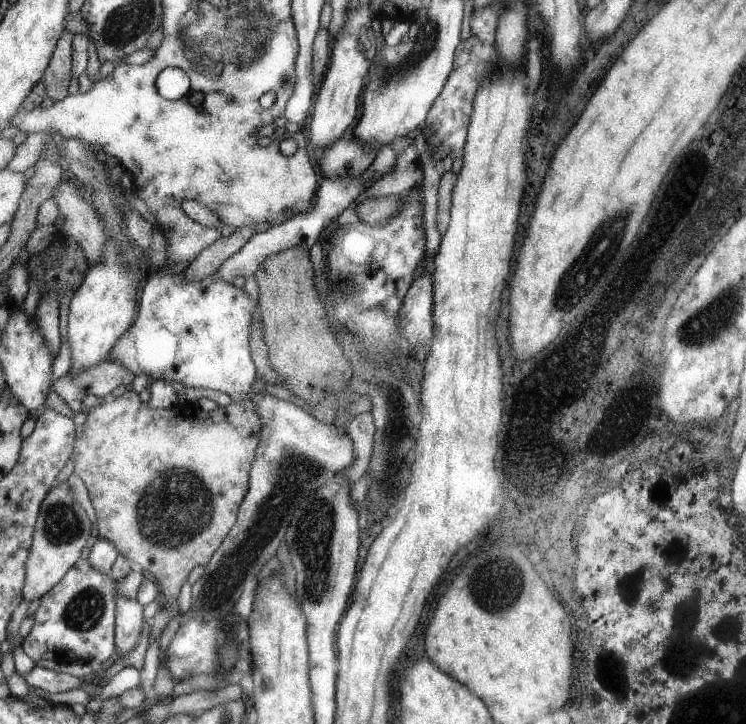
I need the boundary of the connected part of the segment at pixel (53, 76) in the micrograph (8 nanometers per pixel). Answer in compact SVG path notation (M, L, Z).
M66 29L56 49L53 61L45 74L48 95L54 103L66 100L74 80L74 32Z

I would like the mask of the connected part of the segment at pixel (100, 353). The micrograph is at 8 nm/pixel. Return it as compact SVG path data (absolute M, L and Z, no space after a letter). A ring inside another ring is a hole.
M104 230L106 237L106 248L104 248L104 262L102 264L94 264L89 266L88 272L81 285L75 290L73 300L71 302L70 314L69 314L69 333L68 339L71 347L71 370L70 374L74 372L82 372L82 370L88 370L92 366L104 362L108 356L110 356L110 350L112 346L116 345L118 338L130 328L130 324L134 322L134 308L136 308L136 288L134 288L134 278L124 270L132 270L134 272L134 266L129 266L125 262L125 255L122 254L122 248L118 246L118 238L112 240L112 234Z

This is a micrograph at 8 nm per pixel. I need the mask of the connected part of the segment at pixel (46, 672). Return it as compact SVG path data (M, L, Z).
M37 665L29 673L20 674L20 676L26 680L29 686L54 693L68 692L68 690L80 688L84 684L84 680L80 677L64 672L56 672Z

